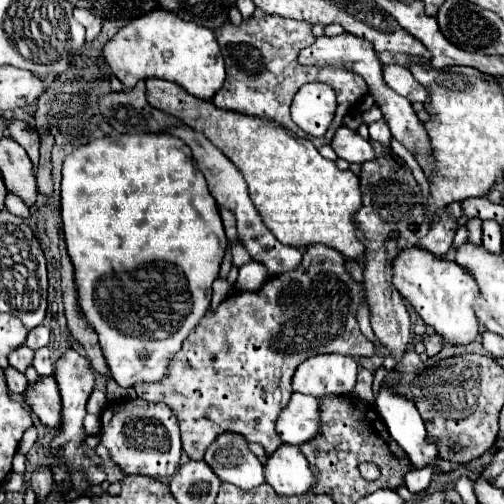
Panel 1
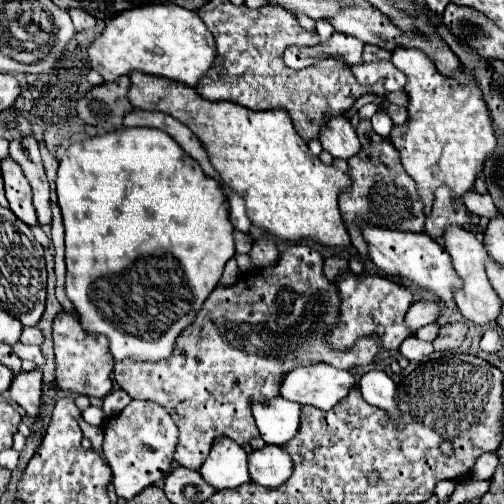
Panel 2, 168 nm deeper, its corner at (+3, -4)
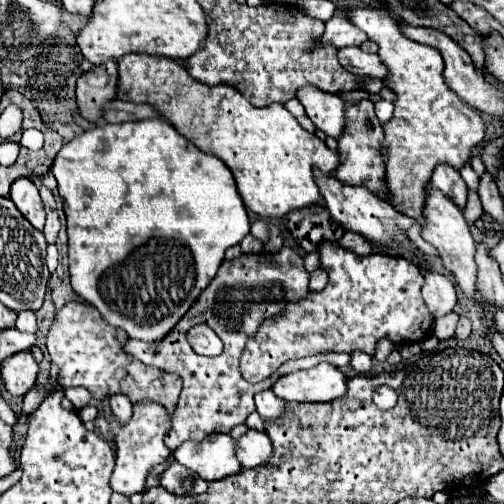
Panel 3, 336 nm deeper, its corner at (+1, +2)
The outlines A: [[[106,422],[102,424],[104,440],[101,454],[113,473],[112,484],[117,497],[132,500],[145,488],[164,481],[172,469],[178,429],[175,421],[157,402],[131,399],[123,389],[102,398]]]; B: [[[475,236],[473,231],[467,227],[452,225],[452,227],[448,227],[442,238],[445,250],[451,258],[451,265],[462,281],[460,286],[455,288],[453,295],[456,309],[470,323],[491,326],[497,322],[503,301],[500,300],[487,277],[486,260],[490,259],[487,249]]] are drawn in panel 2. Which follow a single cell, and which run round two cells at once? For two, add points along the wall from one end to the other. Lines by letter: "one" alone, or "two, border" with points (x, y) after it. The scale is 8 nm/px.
A: two, border (131, 399), (118, 414), (106, 419)
B: one

